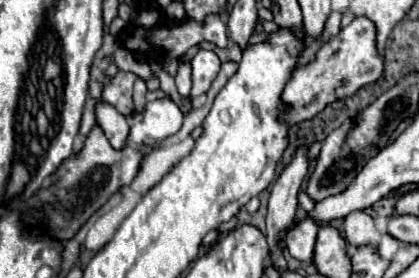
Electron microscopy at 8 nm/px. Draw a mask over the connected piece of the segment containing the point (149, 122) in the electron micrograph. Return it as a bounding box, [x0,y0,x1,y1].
[128,97,182,147]

